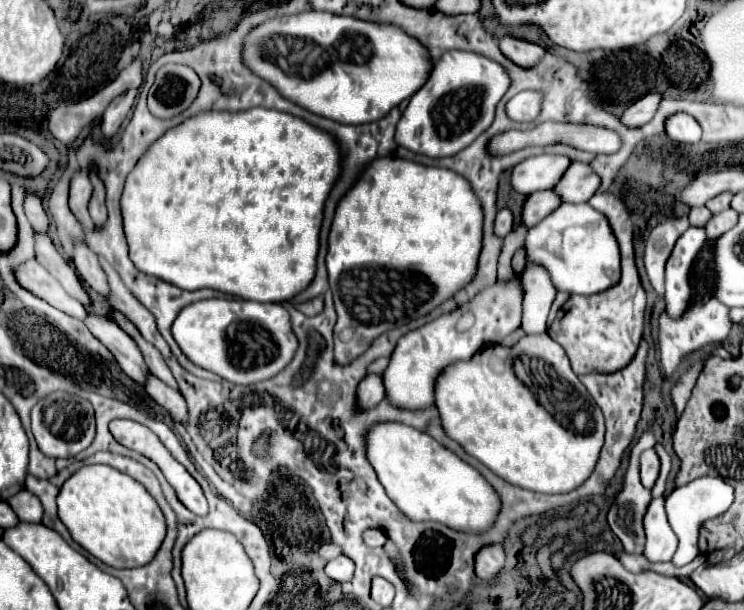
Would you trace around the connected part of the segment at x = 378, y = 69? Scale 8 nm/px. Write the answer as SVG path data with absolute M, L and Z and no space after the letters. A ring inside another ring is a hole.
M322 11L290 15L256 27L246 37L244 63L258 77L270 81L282 97L288 97L322 117L350 125L374 123L374 119L382 119L382 115L388 115L390 109L398 107L404 99L410 99L426 83L432 71L426 47L422 47L418 39L410 39L410 35L406 35L400 27Z

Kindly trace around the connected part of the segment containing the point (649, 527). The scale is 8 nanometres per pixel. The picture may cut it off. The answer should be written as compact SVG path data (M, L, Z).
M660 467L660 477L652 489L652 503L644 515L644 529L646 529L646 549L644 555L648 561L670 561L678 549L678 537L674 535L664 509L664 491L670 471Z

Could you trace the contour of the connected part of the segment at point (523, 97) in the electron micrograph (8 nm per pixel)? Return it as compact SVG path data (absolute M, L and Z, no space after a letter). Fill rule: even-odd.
M522 91L506 105L506 113L514 121L534 121L542 109L542 91Z

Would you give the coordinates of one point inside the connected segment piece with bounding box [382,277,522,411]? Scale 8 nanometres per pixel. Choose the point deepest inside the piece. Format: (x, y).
(409, 380)

